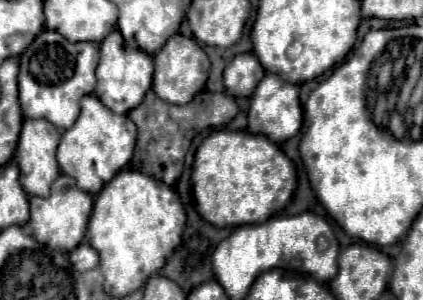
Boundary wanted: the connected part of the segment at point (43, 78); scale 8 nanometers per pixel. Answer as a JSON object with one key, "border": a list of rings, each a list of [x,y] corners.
{"border":[[[44,30],[20,56],[18,90],[24,116],[46,118],[56,128],[68,130],[80,114],[78,100],[94,92],[96,66],[98,66],[96,44],[70,44],[62,34]]]}

